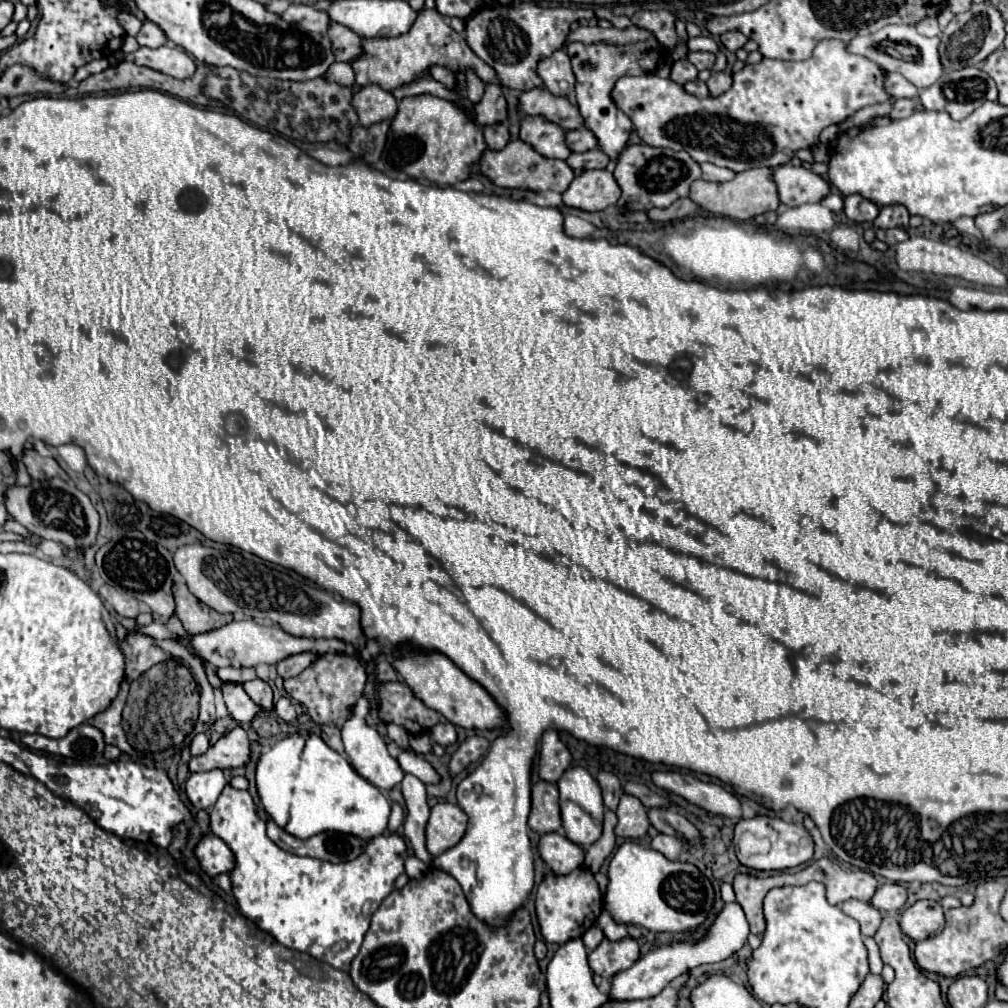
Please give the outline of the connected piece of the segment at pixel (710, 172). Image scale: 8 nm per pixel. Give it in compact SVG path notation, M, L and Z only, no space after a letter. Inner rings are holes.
M711 162L701 164L701 170L703 170L703 178L709 180L709 182L727 182L727 180L731 180L735 176L731 170L719 168L719 166L711 164Z

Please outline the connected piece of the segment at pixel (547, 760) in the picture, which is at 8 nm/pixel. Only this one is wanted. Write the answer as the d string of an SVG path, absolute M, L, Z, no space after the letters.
M555 730L543 734L543 748L539 754L539 778L545 782L557 782L571 762L571 754L559 740Z

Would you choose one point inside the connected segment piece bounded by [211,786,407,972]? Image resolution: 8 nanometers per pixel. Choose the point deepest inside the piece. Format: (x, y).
(306, 904)

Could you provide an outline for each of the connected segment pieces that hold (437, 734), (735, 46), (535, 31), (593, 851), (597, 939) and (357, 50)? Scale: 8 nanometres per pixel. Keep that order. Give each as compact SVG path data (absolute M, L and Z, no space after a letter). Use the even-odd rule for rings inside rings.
M437 724L429 730L429 738L441 746L449 746L455 744L457 734L455 734L455 726L453 724Z
M733 30L733 32L725 32L725 34L721 34L721 42L723 42L723 46L725 46L727 50L735 52L735 50L739 50L739 48L745 46L747 36L741 34L739 30Z
M511 2L483 8L467 20L465 32L469 48L497 72L499 84L525 92L529 88L543 88L537 64L565 46L575 20L581 18L571 8L541 8L533 2Z
M605 810L605 826L603 826L603 834L597 840L597 844L593 844L587 854L585 854L585 866L595 874L599 872L603 860L611 854L611 850L615 848L616 835L613 834L613 828L617 824L617 816L611 810Z
M593 926L593 928L589 928L585 934L583 934L583 944L585 944L589 950L593 950L593 948L597 948L597 946L601 944L603 938L605 938L603 930L601 930L599 926Z
M331 24L329 38L333 42L333 52L337 52L337 60L353 62L363 56L363 46L361 46L363 38L353 30L349 30L347 26Z

